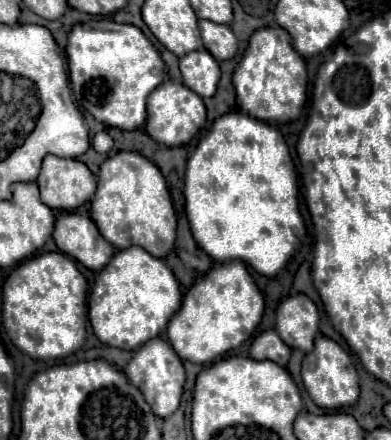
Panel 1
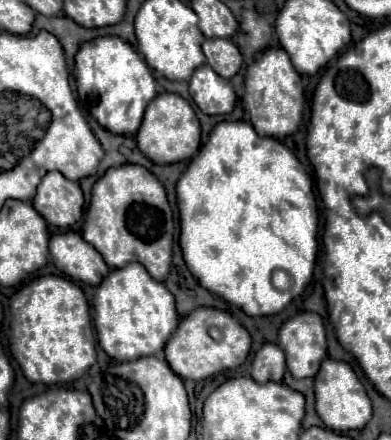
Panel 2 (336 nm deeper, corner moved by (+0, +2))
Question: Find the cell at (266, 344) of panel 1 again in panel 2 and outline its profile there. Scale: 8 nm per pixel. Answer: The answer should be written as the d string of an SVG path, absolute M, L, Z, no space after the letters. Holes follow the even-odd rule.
M264 344L252 362L252 378L256 382L282 382L282 376L286 372L286 356L282 354L282 348L278 344Z

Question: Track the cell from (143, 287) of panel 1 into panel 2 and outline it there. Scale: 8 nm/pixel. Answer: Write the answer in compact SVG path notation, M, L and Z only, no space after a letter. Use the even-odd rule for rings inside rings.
M140 262L112 270L94 294L94 326L100 348L114 360L126 362L146 354L158 354L178 326L174 296L164 282L154 280Z

